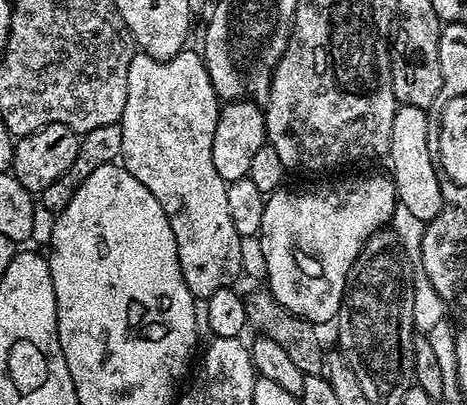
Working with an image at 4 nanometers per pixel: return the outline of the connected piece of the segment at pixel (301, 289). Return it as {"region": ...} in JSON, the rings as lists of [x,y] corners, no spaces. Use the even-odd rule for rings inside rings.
{"region":[[[385,172],[374,173],[371,177],[358,177],[350,181],[346,189],[334,185],[331,189],[310,189],[307,193],[297,193],[283,187],[275,189],[266,198],[264,223],[260,240],[264,247],[266,264],[265,284],[270,294],[288,311],[313,323],[333,322],[342,306],[342,296],[346,290],[346,276],[356,263],[364,243],[372,234],[391,224],[394,206],[398,196],[394,190],[394,180]]]}

